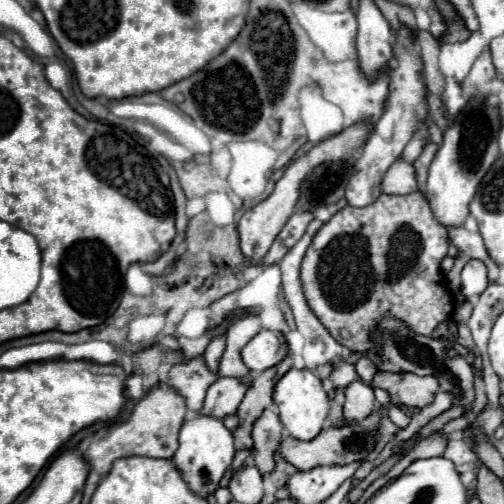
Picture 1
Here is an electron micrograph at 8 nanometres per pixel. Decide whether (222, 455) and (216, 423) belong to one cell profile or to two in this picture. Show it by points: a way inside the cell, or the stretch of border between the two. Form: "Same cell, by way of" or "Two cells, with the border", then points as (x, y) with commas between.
Same cell, by way of (222, 439)

